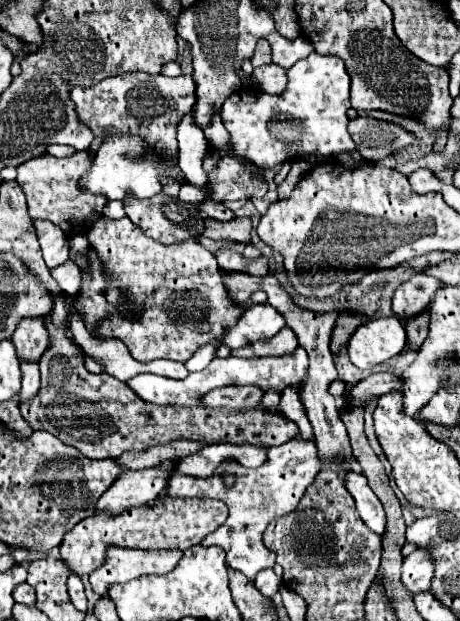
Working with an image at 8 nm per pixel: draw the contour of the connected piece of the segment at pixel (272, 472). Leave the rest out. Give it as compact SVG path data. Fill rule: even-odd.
M293 438L293 440L285 442L283 446L269 448L269 462L265 466L243 468L237 462L225 460L217 466L217 470L223 472L227 466L233 466L235 474L237 474L237 482L233 488L227 488L219 480L221 474L211 474L209 478L193 478L193 476L177 472L173 476L173 482L169 482L167 496L169 498L205 496L205 498L217 498L217 500L225 502L229 508L227 520L215 532L211 532L205 538L205 542L201 542L201 544L203 546L213 546L213 544L221 546L227 552L227 564L233 570L243 572L247 576L247 580L253 582L255 574L259 570L275 566L275 554L271 550L267 550L263 544L263 532L265 532L267 524L273 518L285 516L297 508L309 482L313 482L313 478L323 468L323 464L321 464L319 450L313 440ZM215 478L217 478L217 482L215 482Z

